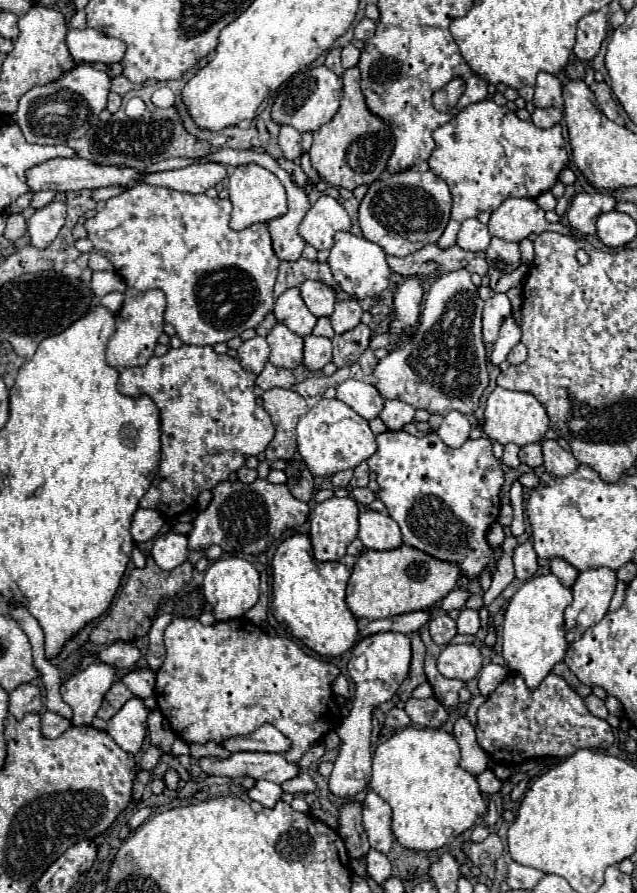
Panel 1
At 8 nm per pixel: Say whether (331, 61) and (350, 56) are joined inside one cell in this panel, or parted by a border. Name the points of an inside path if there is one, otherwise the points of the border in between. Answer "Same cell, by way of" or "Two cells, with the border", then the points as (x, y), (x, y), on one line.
Two cells, with the border (342, 48), (340, 58), (344, 70)

